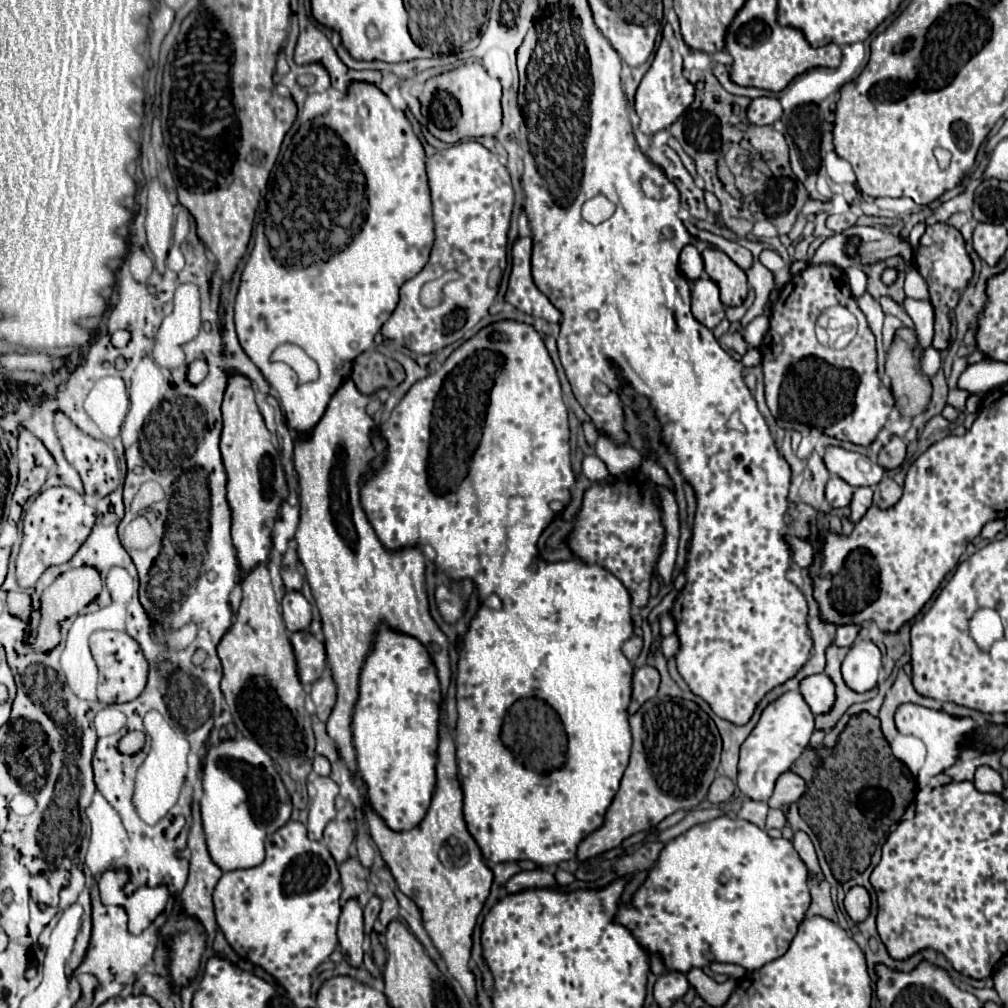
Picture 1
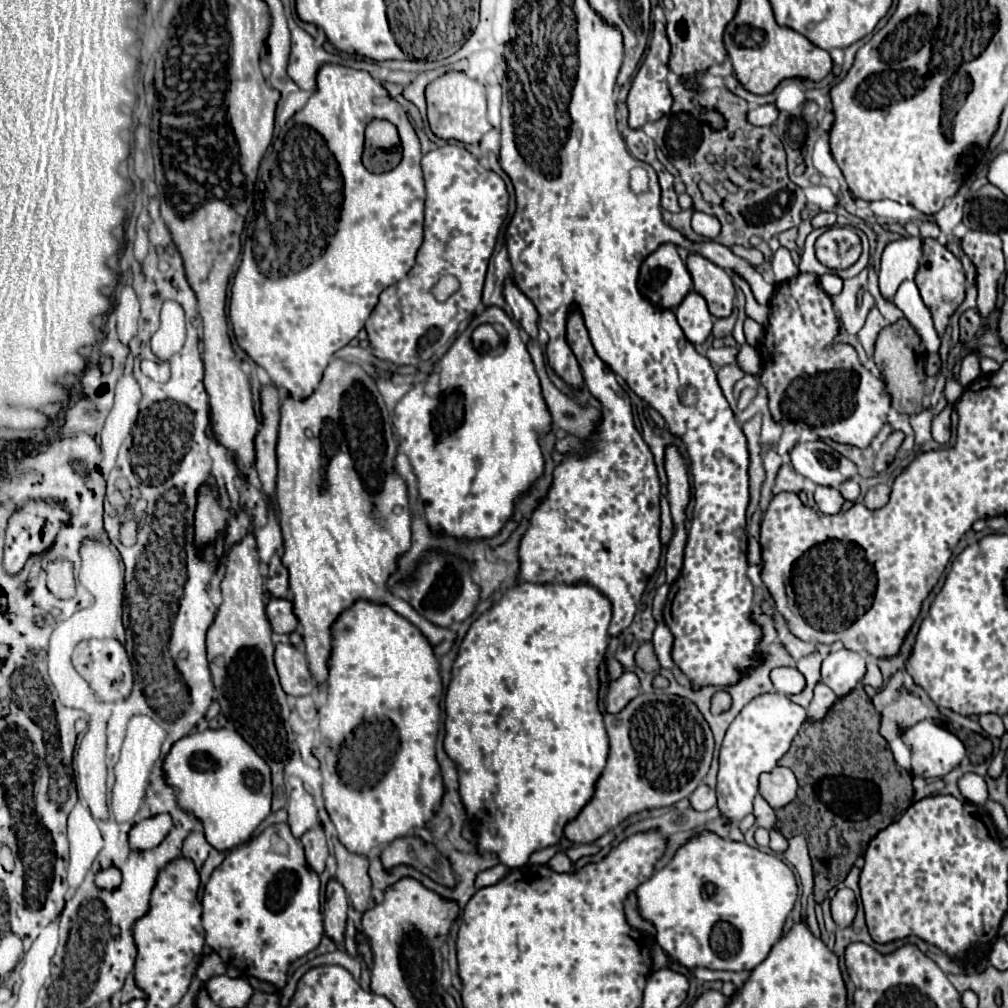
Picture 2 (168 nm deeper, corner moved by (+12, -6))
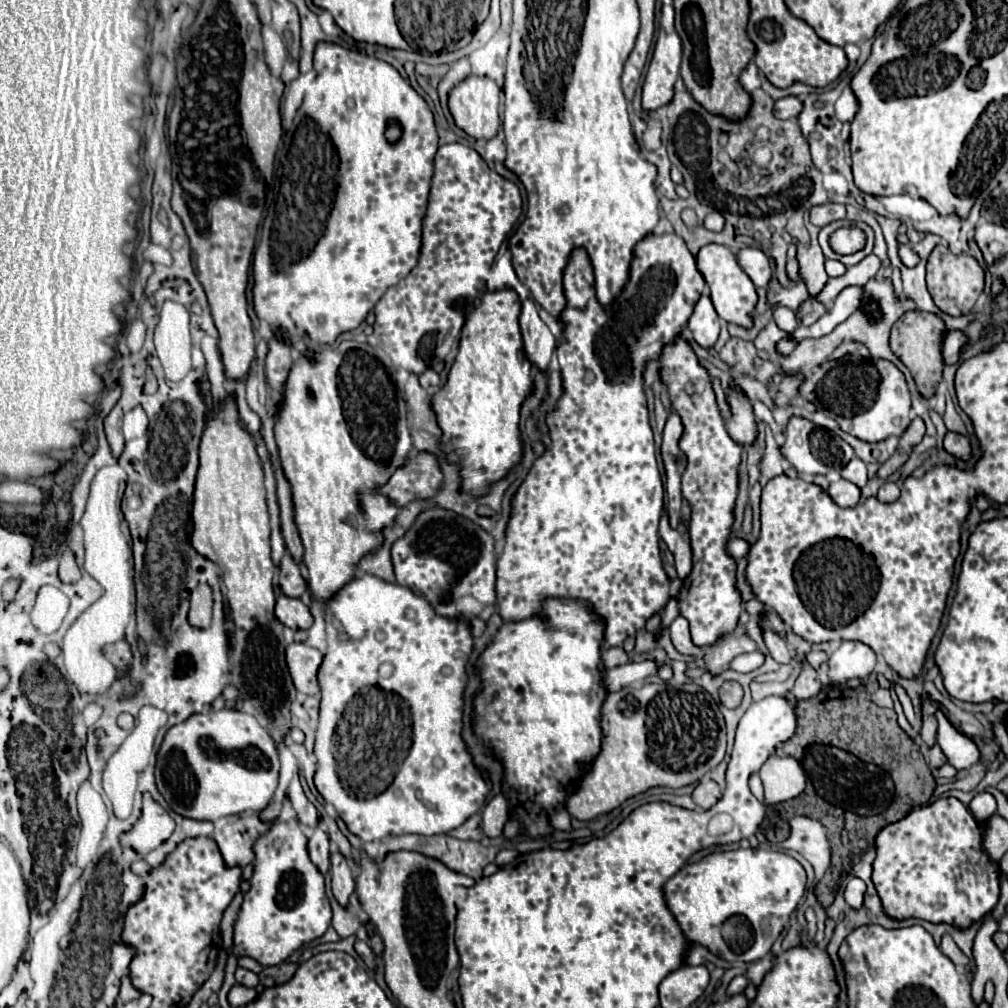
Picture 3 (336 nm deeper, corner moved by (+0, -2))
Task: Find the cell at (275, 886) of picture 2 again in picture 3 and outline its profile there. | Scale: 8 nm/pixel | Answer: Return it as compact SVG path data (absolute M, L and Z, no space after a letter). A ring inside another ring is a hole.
M296 820L274 822L272 828L256 840L256 844L252 846L252 852L256 856L254 874L250 878L250 890L244 894L244 902L234 922L232 952L236 958L250 956L262 966L276 966L276 964L282 964L302 944L320 938L332 922L332 910L324 892L324 876L308 856L308 838L300 830L300 824Z

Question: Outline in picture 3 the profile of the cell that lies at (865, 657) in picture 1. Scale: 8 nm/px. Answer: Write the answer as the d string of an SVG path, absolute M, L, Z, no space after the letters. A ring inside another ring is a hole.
M842 642L828 660L828 678L832 684L852 678L866 678L876 666L876 654L862 642Z

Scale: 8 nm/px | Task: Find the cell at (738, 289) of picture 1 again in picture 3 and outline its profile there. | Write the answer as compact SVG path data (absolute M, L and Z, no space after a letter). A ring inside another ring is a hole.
M708 244L698 252L696 264L710 288L710 298L712 298L712 304L714 304L718 316L726 322L750 328L752 326L752 312L754 312L758 296L756 296L756 288L754 288L752 280L736 262L736 256L720 244Z

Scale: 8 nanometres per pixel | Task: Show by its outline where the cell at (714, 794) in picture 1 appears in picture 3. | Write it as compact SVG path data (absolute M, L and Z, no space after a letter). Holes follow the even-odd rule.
M704 778L698 782L694 794L692 794L692 800L698 804L698 808L702 810L710 810L718 800L722 798L722 792L718 788L718 784L710 778Z

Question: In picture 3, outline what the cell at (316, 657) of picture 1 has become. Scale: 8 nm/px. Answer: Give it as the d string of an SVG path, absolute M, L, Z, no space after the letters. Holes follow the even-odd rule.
M292 642L286 648L286 664L298 692L320 694L318 668L322 664L322 654L316 648L308 644Z

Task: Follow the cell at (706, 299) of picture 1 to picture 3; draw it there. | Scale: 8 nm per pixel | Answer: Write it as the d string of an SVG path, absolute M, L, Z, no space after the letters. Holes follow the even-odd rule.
M702 294L702 298L696 302L696 308L688 320L688 330L702 348L712 348L716 344L720 334L720 318L708 294Z

